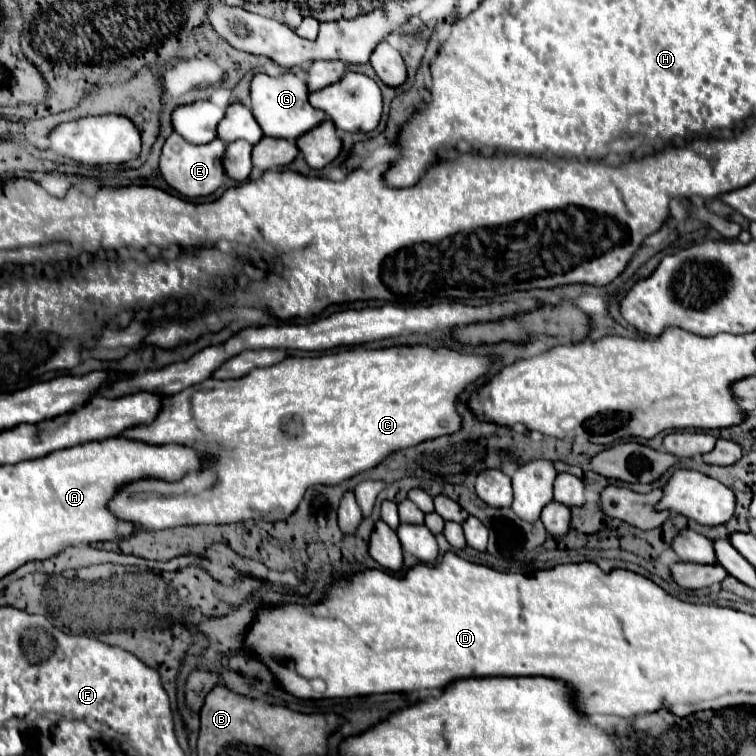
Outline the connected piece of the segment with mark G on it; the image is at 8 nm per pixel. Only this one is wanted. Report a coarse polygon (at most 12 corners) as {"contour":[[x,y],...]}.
{"contour":[[294,72],[254,74],[252,114],[264,136],[296,140],[326,114]]}

